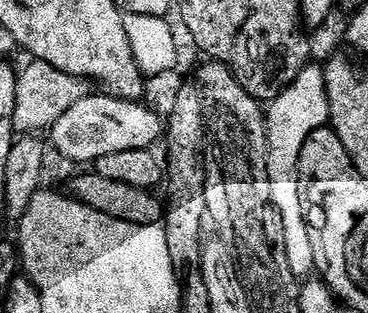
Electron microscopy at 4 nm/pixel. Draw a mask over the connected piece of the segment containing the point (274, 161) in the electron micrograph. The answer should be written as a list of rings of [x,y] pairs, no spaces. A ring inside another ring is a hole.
[[[308,65],[297,73],[295,80],[281,92],[276,98],[270,100],[269,106],[265,111],[267,120],[267,168],[269,169],[269,181],[271,190],[276,193],[287,191],[287,207],[283,211],[283,227],[287,230],[287,256],[289,257],[289,269],[297,277],[307,277],[303,275],[312,274],[315,271],[315,262],[313,261],[313,244],[309,241],[309,229],[301,209],[301,193],[299,192],[299,158],[301,149],[305,145],[307,138],[313,132],[322,127],[328,126],[331,121],[329,113],[329,97],[325,89],[325,73],[323,67],[319,65]]]

